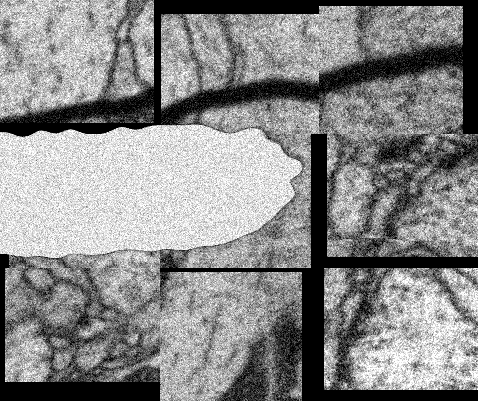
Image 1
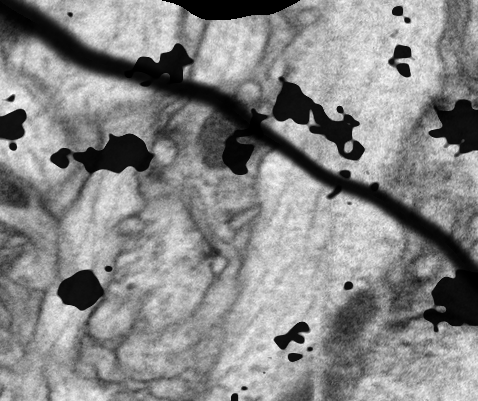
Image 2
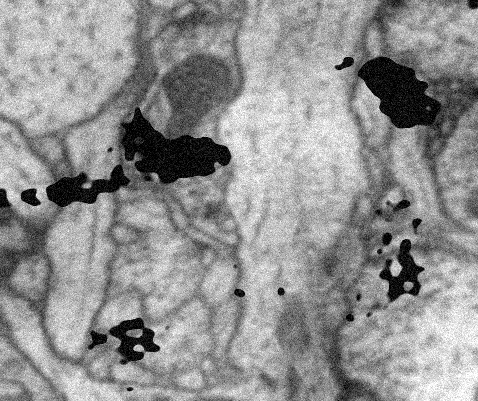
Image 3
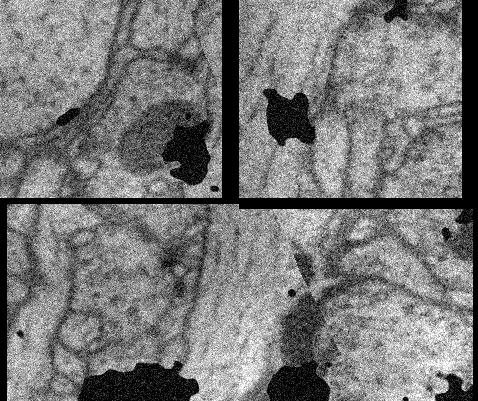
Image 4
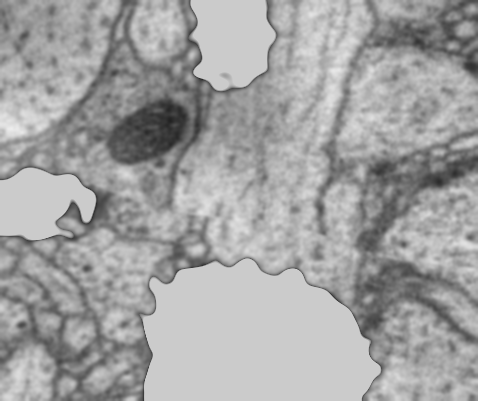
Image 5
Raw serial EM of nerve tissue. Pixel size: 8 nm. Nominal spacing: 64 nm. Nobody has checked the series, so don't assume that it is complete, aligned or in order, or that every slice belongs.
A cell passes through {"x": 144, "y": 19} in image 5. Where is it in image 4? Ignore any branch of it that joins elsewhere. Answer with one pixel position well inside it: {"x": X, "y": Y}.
{"x": 169, "y": 11}

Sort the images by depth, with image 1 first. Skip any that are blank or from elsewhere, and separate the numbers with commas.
1, 5, 4, 2, 3

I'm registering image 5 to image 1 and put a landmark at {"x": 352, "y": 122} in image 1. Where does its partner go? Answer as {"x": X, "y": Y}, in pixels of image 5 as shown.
{"x": 367, "y": 135}

